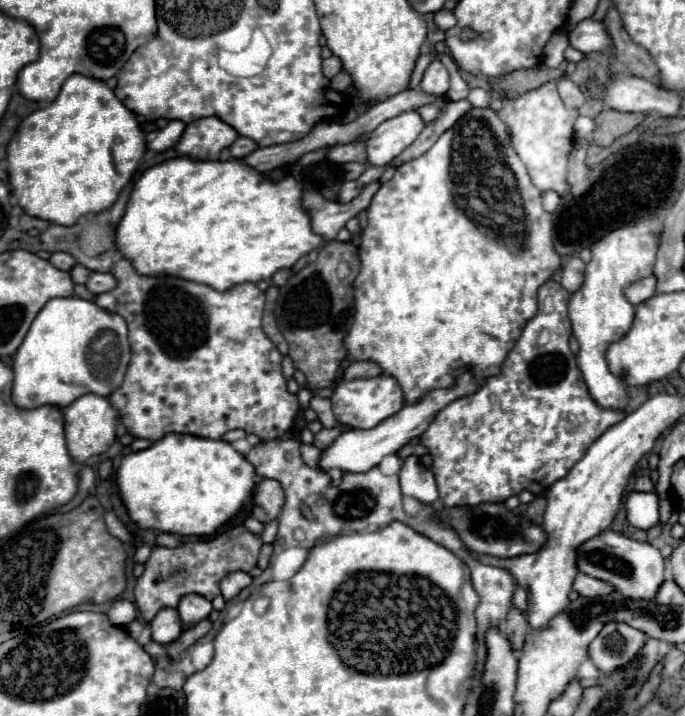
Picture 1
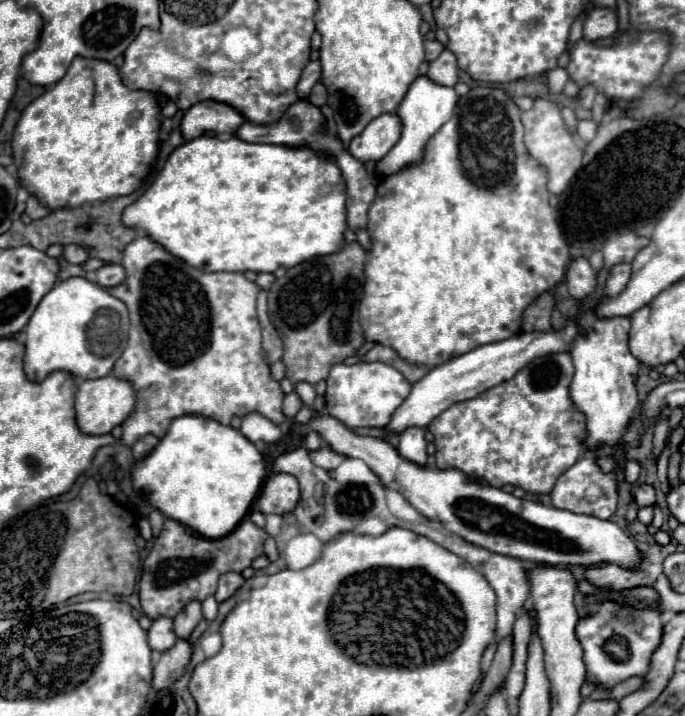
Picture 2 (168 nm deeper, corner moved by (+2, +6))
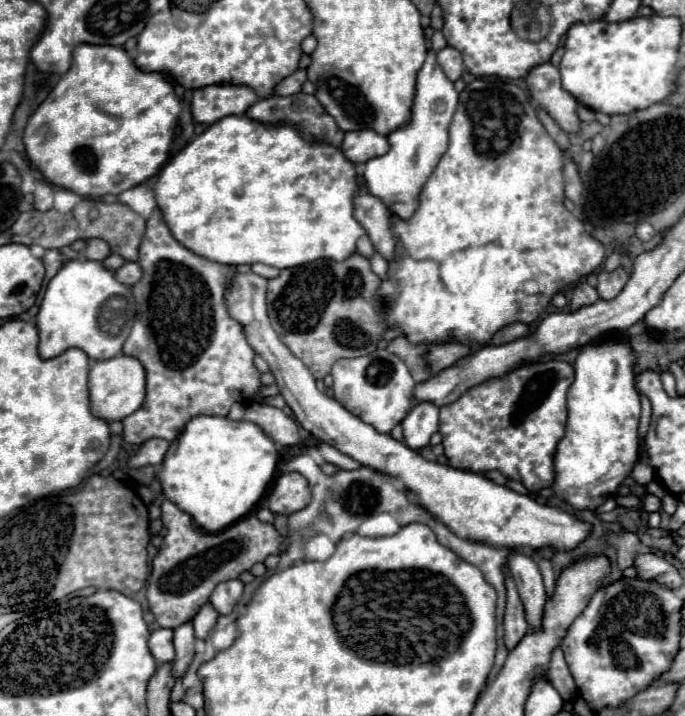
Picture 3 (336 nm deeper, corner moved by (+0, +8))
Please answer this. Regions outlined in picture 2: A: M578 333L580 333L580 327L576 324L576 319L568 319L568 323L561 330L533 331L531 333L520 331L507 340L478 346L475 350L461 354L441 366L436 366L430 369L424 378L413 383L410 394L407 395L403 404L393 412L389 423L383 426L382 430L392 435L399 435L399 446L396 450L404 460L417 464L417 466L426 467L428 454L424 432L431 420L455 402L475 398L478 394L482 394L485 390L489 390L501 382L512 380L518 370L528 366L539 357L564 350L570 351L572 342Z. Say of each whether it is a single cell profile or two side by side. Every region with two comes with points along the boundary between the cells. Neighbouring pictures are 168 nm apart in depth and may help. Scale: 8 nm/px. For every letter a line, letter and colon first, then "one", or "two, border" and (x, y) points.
A: two, border (425, 429), (419, 426), (409, 426), (399, 435)

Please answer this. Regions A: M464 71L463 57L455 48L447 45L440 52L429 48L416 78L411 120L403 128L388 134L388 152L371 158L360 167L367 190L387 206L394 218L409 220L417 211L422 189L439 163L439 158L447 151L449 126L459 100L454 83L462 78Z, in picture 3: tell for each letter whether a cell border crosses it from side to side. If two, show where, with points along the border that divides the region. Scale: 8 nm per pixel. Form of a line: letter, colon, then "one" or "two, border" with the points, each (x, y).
A: two, border (438, 52), (435, 59), (442, 72), (453, 83)

